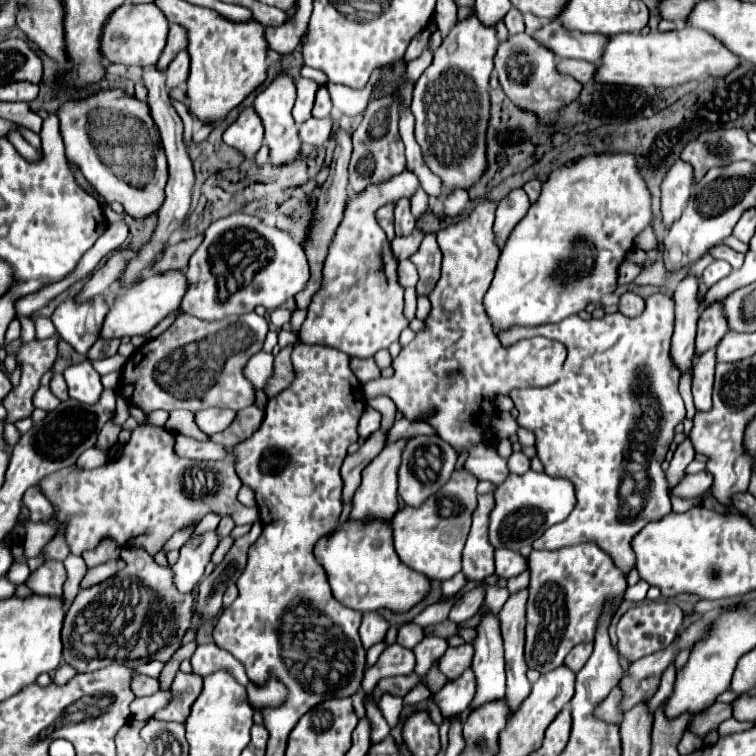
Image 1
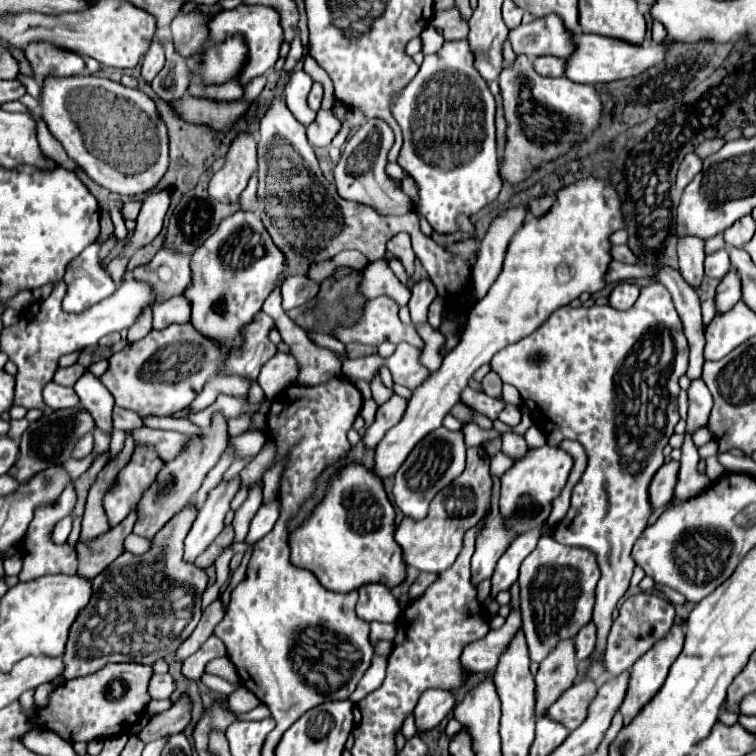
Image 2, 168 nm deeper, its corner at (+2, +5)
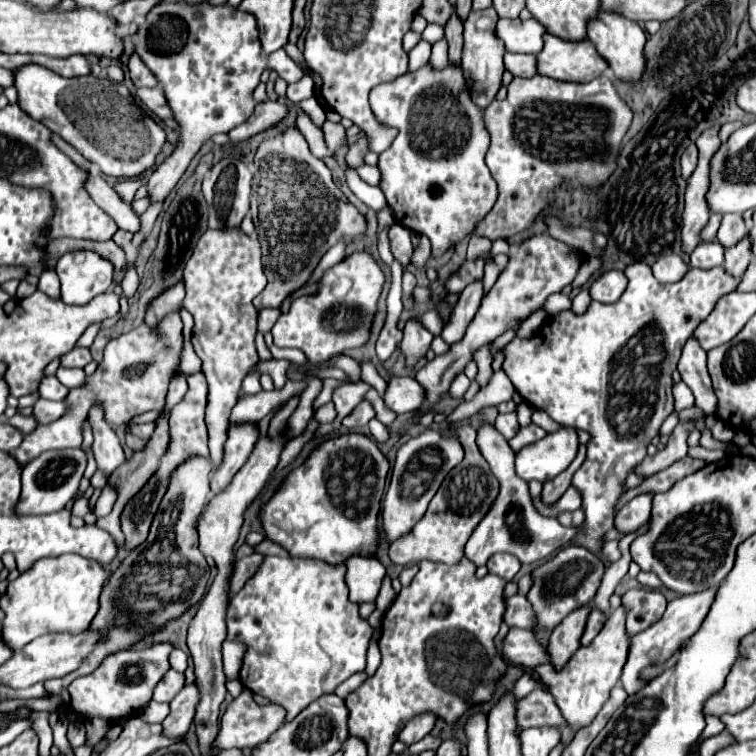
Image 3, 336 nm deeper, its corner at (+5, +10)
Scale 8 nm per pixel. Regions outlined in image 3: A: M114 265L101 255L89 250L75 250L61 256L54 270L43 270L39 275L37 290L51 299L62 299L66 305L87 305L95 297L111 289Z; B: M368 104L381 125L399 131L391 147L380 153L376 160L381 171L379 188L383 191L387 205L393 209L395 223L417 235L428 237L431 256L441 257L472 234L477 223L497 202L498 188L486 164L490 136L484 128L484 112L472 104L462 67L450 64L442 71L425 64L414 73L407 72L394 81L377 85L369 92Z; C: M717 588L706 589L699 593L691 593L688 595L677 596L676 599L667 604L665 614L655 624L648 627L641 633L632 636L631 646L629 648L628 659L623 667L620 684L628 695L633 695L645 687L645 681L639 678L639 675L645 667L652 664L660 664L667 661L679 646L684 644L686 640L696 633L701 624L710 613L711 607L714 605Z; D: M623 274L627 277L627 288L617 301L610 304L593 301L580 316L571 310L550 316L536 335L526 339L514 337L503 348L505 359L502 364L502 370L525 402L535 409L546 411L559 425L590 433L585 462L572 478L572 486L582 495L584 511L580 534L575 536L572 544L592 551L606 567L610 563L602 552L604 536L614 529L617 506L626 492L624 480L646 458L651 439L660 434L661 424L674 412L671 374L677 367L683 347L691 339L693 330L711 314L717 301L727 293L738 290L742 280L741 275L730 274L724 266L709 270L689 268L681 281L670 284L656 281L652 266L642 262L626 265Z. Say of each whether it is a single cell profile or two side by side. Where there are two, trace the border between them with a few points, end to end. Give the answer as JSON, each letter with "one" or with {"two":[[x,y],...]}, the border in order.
{"A":{"two":[[54,270],[53,272],[59,282],[60,297]]},"B":"one","C":"one","D":"one"}

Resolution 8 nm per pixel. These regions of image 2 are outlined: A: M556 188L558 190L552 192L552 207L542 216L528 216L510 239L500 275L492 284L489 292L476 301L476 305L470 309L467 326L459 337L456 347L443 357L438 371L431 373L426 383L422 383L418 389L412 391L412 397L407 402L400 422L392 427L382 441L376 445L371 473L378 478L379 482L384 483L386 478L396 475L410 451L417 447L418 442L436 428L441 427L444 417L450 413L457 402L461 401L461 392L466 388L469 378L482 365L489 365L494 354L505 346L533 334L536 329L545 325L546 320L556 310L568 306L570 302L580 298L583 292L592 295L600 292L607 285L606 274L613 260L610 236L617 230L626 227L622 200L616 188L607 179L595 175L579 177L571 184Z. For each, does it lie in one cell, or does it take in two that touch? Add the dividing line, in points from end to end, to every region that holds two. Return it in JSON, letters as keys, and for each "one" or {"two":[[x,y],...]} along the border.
{"A":"one"}

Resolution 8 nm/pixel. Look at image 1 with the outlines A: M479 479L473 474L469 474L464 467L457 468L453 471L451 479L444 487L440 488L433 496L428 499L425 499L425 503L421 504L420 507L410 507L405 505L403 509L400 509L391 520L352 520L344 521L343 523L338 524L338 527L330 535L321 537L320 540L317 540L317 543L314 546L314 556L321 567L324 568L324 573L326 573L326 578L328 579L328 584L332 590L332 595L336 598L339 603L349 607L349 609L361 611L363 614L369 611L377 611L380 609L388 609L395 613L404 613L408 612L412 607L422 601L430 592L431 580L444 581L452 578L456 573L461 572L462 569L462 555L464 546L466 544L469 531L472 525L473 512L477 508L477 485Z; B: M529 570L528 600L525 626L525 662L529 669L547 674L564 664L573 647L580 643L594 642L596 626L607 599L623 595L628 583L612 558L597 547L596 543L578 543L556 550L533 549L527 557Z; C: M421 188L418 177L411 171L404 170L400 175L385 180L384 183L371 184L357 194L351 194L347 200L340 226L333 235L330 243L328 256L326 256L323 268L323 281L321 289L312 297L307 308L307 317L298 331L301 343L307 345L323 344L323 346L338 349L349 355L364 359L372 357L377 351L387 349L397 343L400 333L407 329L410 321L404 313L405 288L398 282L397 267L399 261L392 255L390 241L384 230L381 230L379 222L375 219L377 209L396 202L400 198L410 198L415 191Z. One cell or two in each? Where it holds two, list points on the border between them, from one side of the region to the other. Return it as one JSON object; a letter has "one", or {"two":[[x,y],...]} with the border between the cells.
{"A":{"two":[[391,520],[392,547],[397,557],[401,562],[424,574],[430,580]]},"B":"one","C":"one"}

